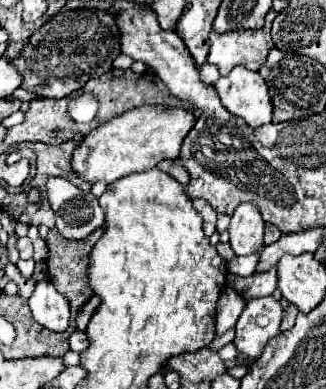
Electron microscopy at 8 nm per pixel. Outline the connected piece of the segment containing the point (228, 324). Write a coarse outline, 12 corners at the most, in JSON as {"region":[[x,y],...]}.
{"region":[[227,285],[217,303],[217,335],[237,323],[245,301]]}

